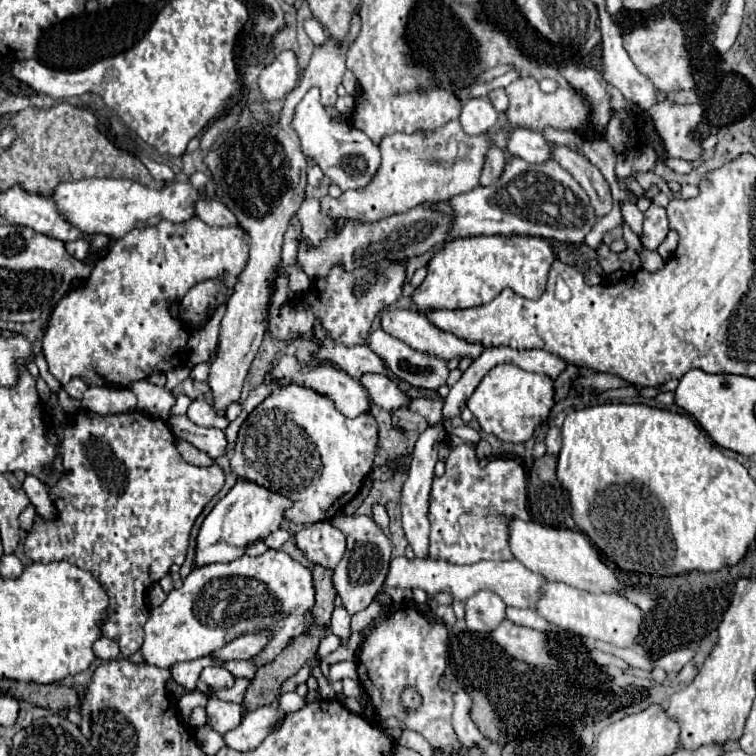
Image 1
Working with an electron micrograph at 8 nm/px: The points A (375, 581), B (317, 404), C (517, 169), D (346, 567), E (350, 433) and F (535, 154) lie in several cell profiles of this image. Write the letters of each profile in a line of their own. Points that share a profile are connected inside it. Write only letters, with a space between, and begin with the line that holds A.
A D
B E
C
F

